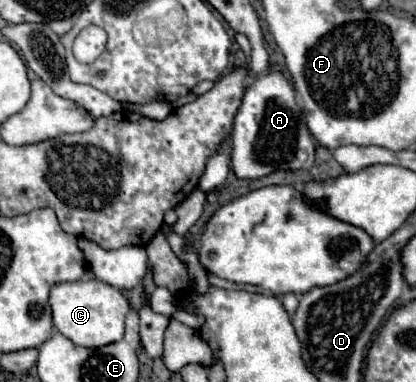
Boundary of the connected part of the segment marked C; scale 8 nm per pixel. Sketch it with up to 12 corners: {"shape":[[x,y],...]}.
{"shape":[[98,279],[54,285],[54,327],[80,347],[120,341],[128,299]]}

